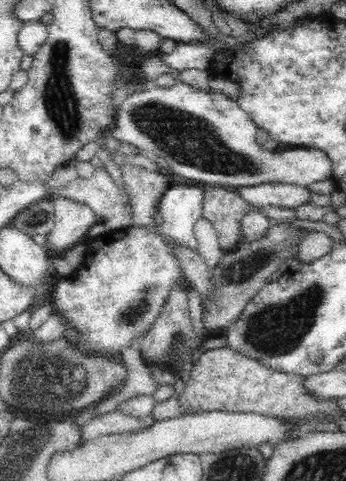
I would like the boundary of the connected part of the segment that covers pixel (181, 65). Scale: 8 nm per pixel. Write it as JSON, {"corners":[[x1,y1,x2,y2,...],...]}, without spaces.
{"corners":[[181,43,172,51,166,54,166,62,180,70,187,69,207,70,212,62,211,49,196,45,194,43]]}

